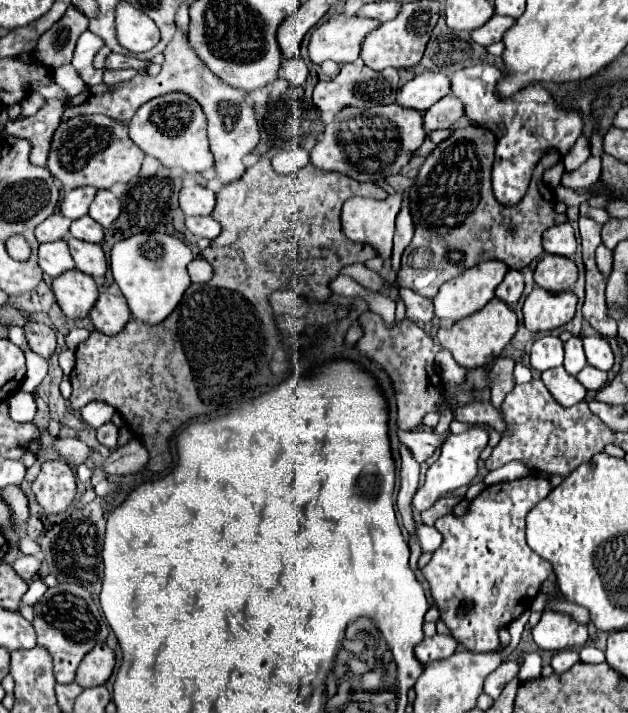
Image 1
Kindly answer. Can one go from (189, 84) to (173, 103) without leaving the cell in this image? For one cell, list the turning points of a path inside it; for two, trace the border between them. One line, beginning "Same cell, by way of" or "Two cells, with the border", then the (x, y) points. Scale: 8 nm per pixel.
Two cells, with the border (127, 125), (144, 104), (158, 96), (169, 93), (184, 93), (191, 96), (200, 104), (207, 118), (207, 135), (215, 162), (214, 166)

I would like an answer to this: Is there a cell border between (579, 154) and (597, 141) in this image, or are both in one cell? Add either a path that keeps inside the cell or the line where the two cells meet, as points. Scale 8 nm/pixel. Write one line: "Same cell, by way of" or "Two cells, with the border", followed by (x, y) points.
Two cells, with the border (565, 171), (572, 172), (588, 160), (591, 156), (589, 141)

